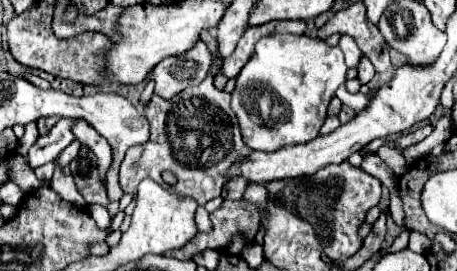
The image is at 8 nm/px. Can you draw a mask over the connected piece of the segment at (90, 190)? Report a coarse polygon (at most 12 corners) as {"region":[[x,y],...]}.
{"region":[[83,146],[69,166],[85,202],[107,206],[93,152]]}

